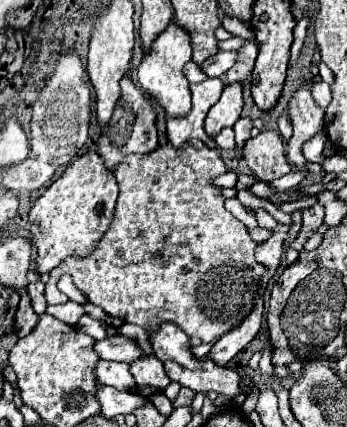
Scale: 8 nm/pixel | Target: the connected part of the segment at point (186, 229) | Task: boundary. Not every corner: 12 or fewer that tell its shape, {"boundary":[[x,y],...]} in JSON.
{"boundary":[[202,140],[128,156],[90,256],[50,272],[142,328],[218,340],[266,268]]}

